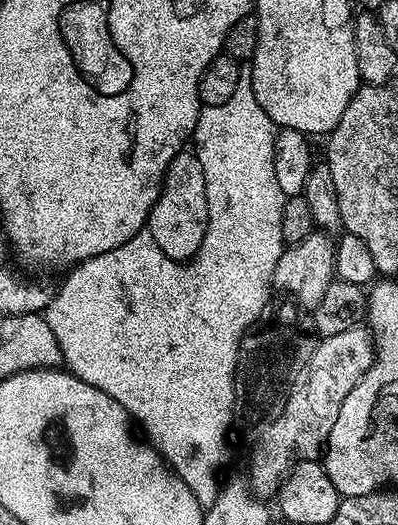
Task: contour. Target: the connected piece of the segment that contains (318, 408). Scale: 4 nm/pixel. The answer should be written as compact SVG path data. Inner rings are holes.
M365 327L343 330L341 334L321 337L310 360L297 373L294 389L284 410L275 420L261 429L262 437L250 456L248 483L254 495L270 498L282 487L284 477L301 460L318 460L332 434L332 425L340 418L344 398L364 378L376 359L374 337ZM319 451L319 452L318 452Z

